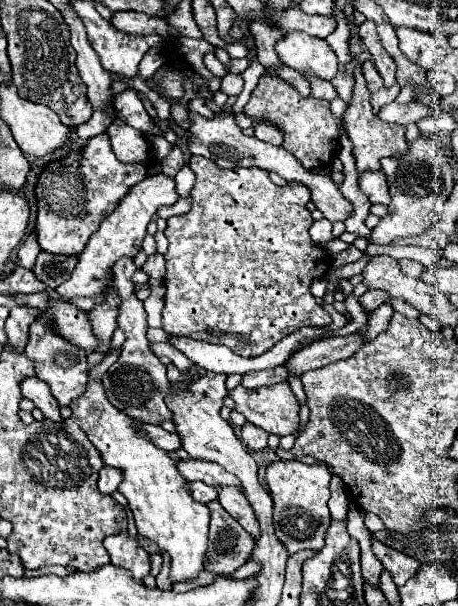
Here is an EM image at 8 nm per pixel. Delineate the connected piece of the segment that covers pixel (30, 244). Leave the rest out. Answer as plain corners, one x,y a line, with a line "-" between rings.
32,231
28,235
28,239
18,249
18,263
22,267
26,267
26,269
32,269
34,267
34,259
38,257
38,253
40,253
40,245
36,241
36,231

